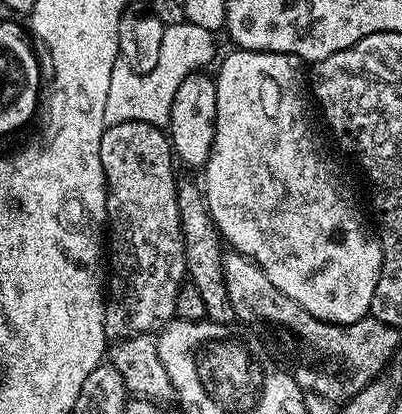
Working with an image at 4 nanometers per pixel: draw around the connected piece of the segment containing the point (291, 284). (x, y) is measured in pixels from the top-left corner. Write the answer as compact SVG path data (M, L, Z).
M241 49L231 50L231 55L219 62L218 75L214 79L216 85L216 133L212 141L210 156L204 168L206 183L204 182L204 194L206 204L210 210L210 216L215 225L218 226L218 234L222 236L227 244L230 243L235 252L246 256L247 259L254 260L258 268L266 274L268 281L280 289L292 301L296 301L308 313L312 313L325 323L355 323L370 315L372 297L376 293L376 285L380 281L380 269L382 268L382 244L379 236L373 230L365 231L362 228L362 207L358 204L358 199L354 196L354 191L342 180L342 175L338 172L336 164L330 160L330 155L326 152L326 147L322 144L322 139L318 136L318 131L314 128L314 123L306 119L306 95L302 92L302 67L303 60L295 55L281 55L271 51L243 51Z

